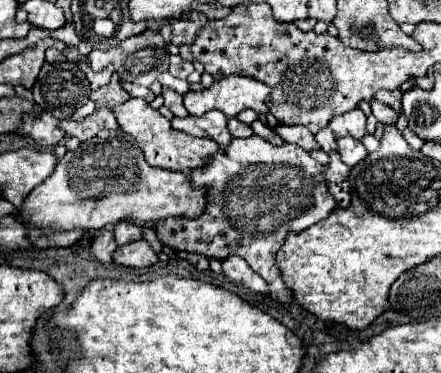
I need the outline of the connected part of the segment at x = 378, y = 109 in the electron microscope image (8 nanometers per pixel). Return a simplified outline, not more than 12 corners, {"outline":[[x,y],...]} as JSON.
{"outline":[[370,100],[378,122],[396,124],[398,112],[390,106]]}

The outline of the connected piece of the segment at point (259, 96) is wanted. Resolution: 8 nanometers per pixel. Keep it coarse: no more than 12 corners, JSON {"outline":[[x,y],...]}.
{"outline":[[246,76],[214,80],[188,92],[192,116],[220,110],[228,118],[264,114],[270,88]]}

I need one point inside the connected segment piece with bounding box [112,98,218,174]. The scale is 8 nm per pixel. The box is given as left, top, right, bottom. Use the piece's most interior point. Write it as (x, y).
(163, 147)

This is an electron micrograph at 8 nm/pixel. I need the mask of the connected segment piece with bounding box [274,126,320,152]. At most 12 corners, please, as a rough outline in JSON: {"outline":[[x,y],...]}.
{"outline":[[276,126],[274,132],[284,140],[318,150],[314,134],[304,126]]}

